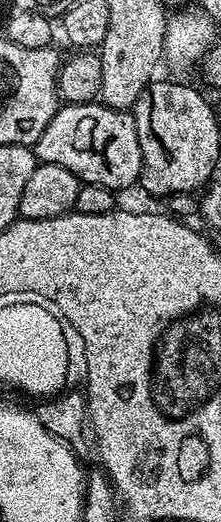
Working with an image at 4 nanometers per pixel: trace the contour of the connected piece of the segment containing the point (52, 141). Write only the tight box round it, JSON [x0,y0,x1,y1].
[33,103,143,191]

